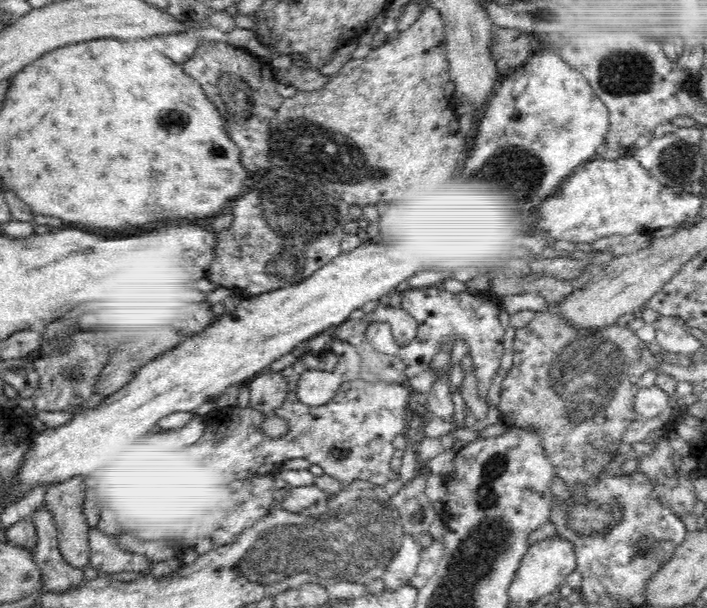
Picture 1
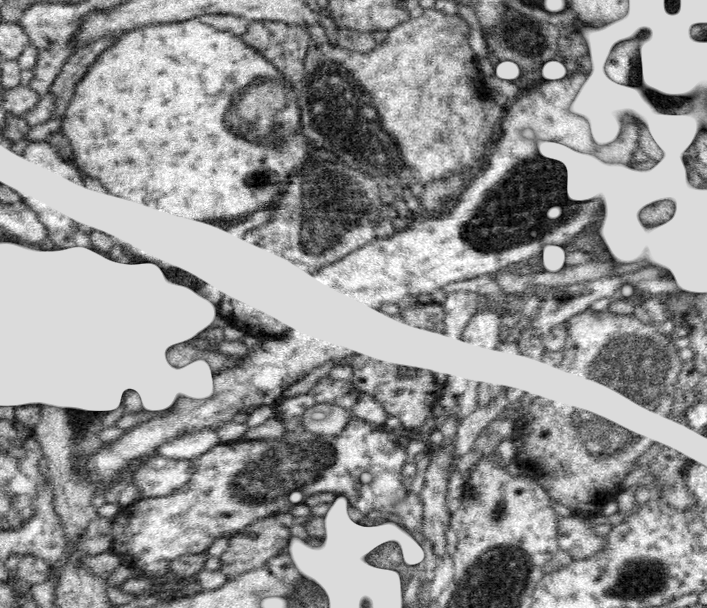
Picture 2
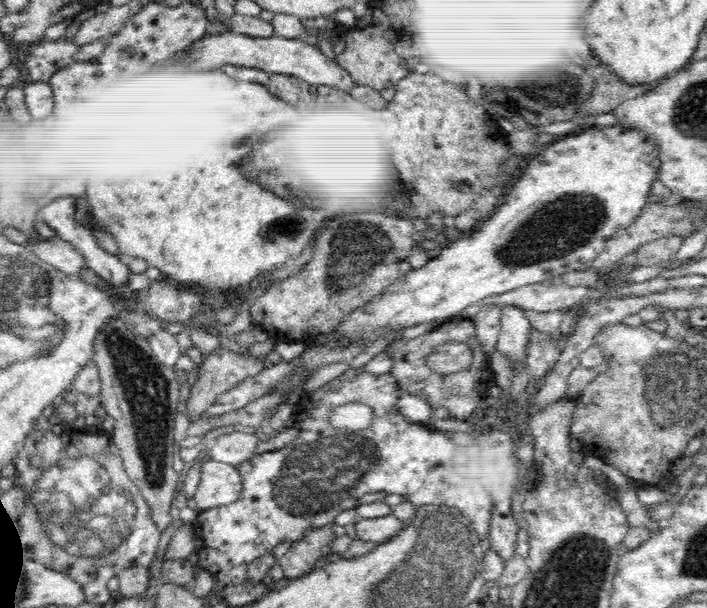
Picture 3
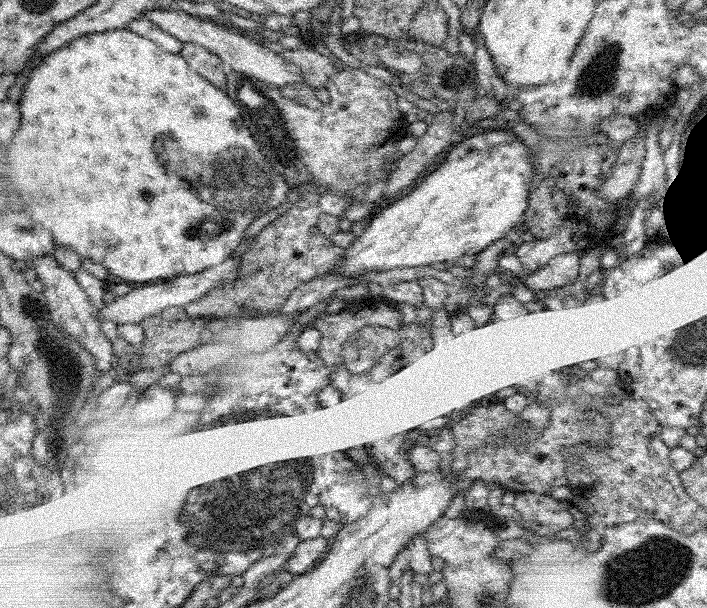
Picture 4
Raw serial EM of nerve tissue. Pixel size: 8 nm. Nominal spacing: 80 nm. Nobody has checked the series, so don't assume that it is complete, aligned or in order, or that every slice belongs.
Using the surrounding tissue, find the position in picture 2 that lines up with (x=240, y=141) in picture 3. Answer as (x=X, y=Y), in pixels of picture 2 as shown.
(x=219, y=94)

